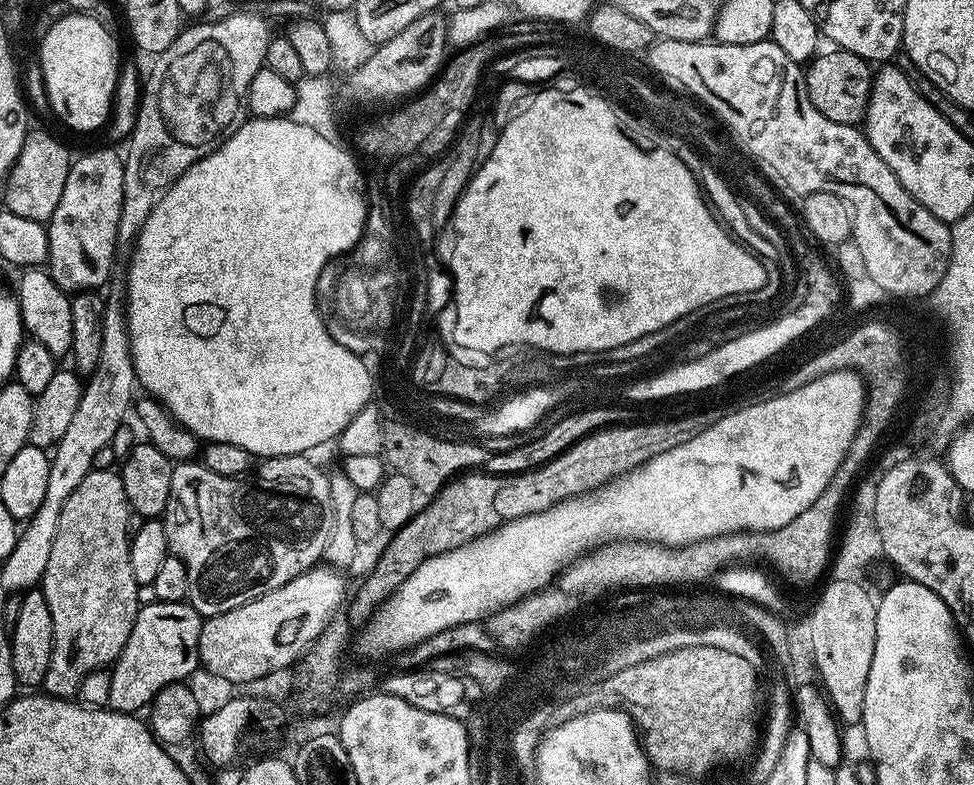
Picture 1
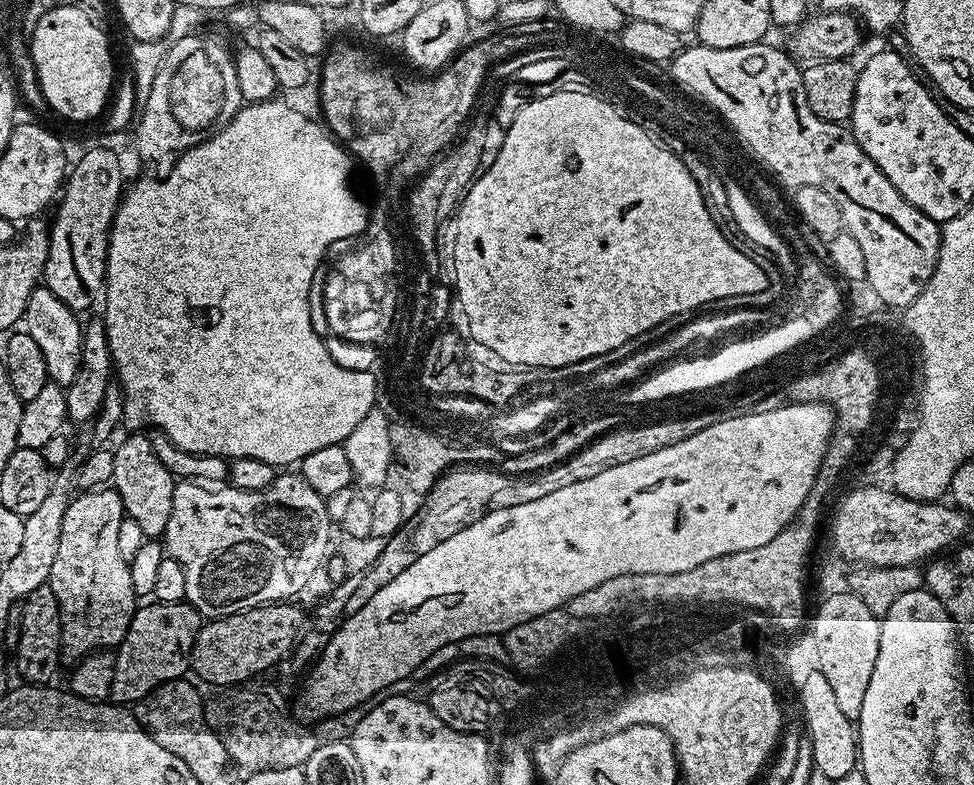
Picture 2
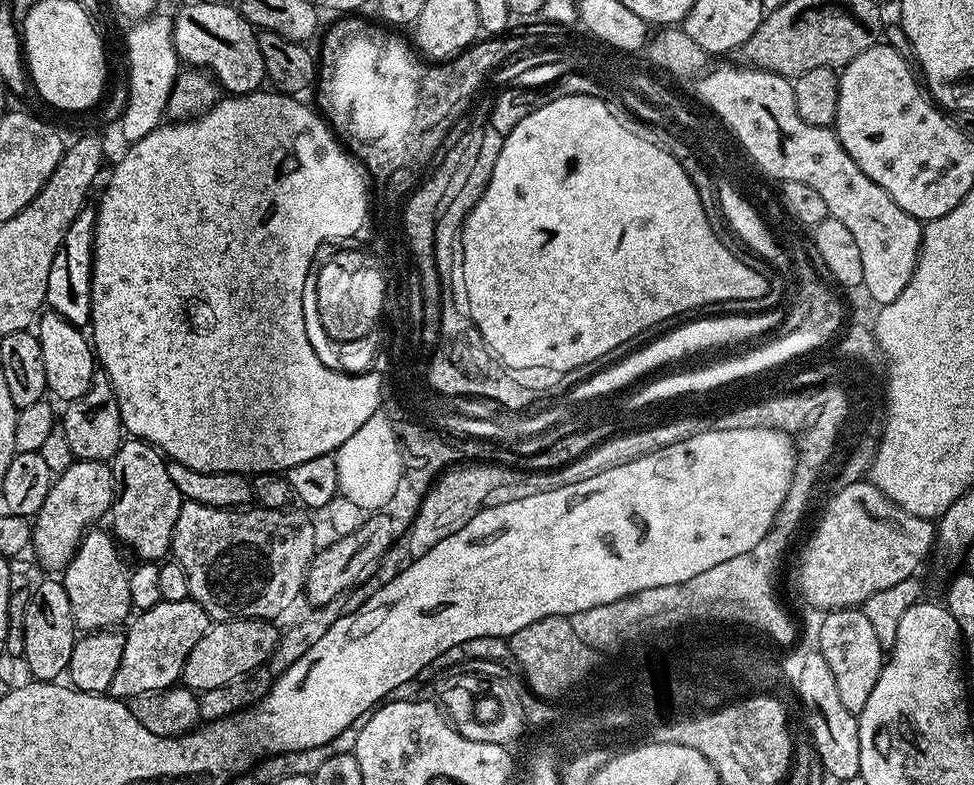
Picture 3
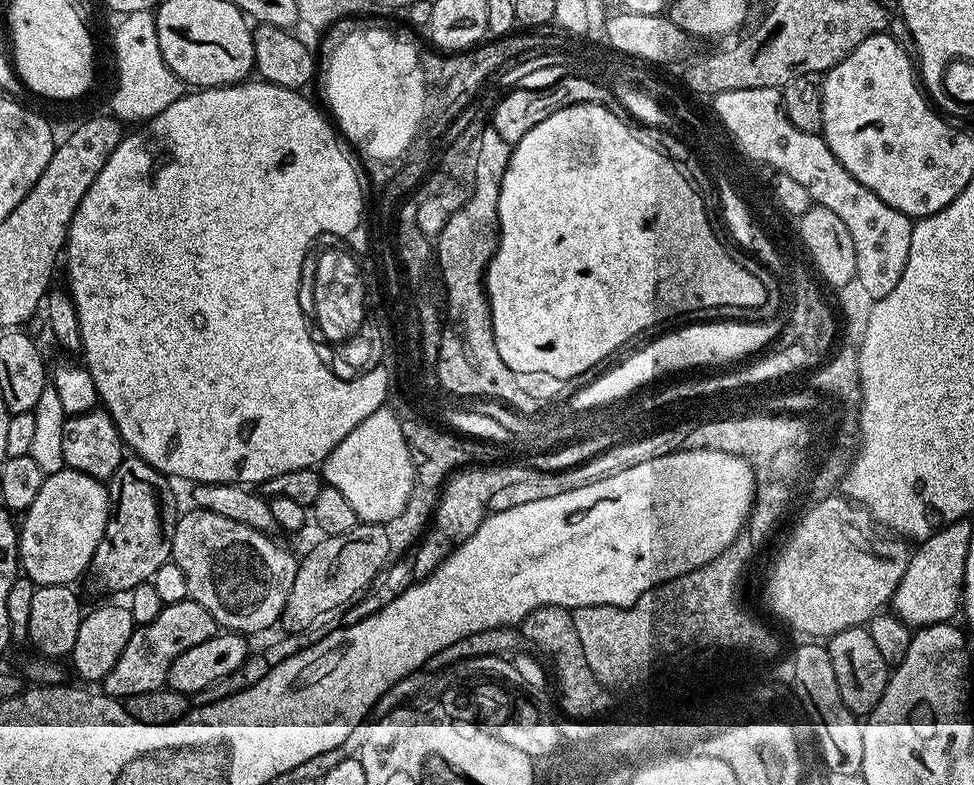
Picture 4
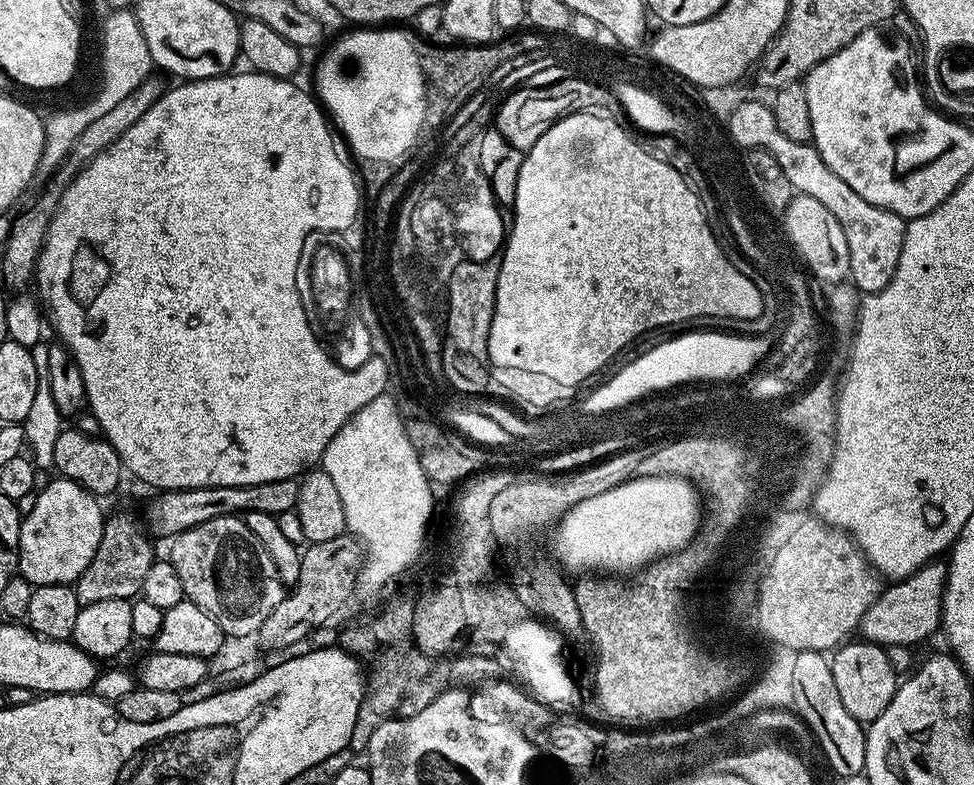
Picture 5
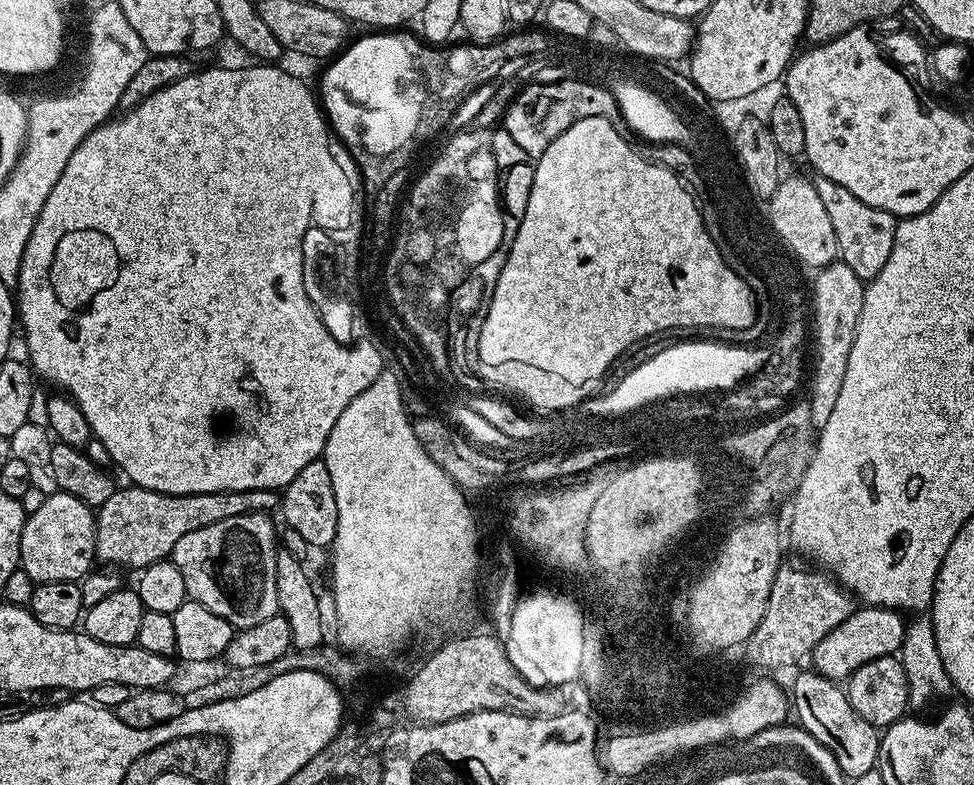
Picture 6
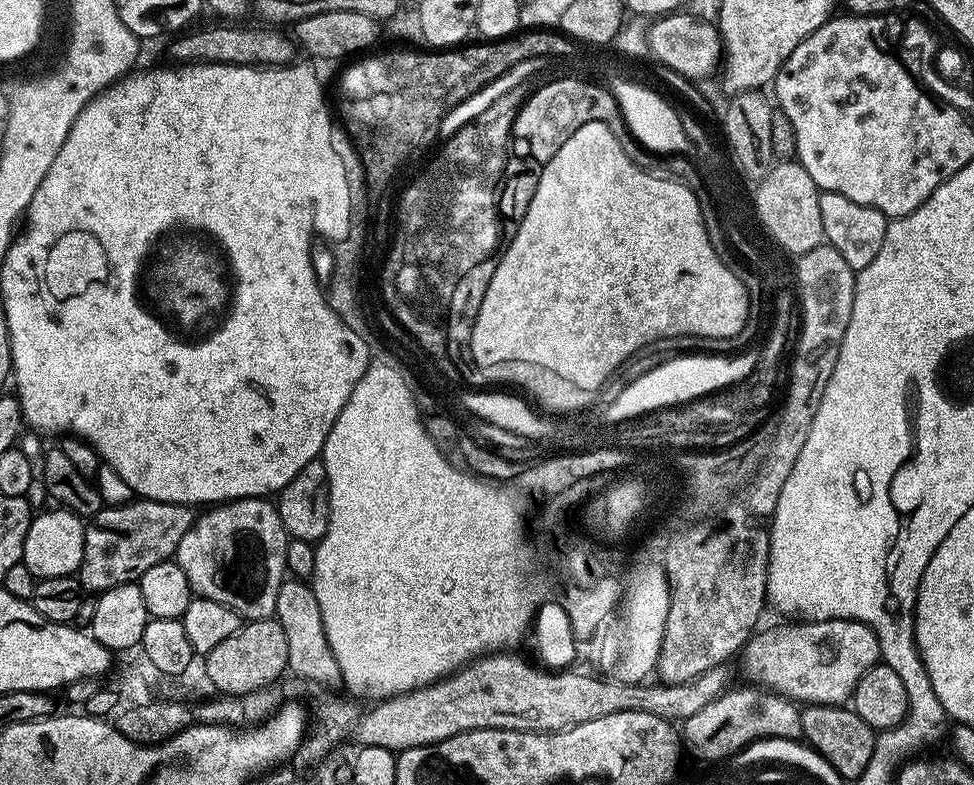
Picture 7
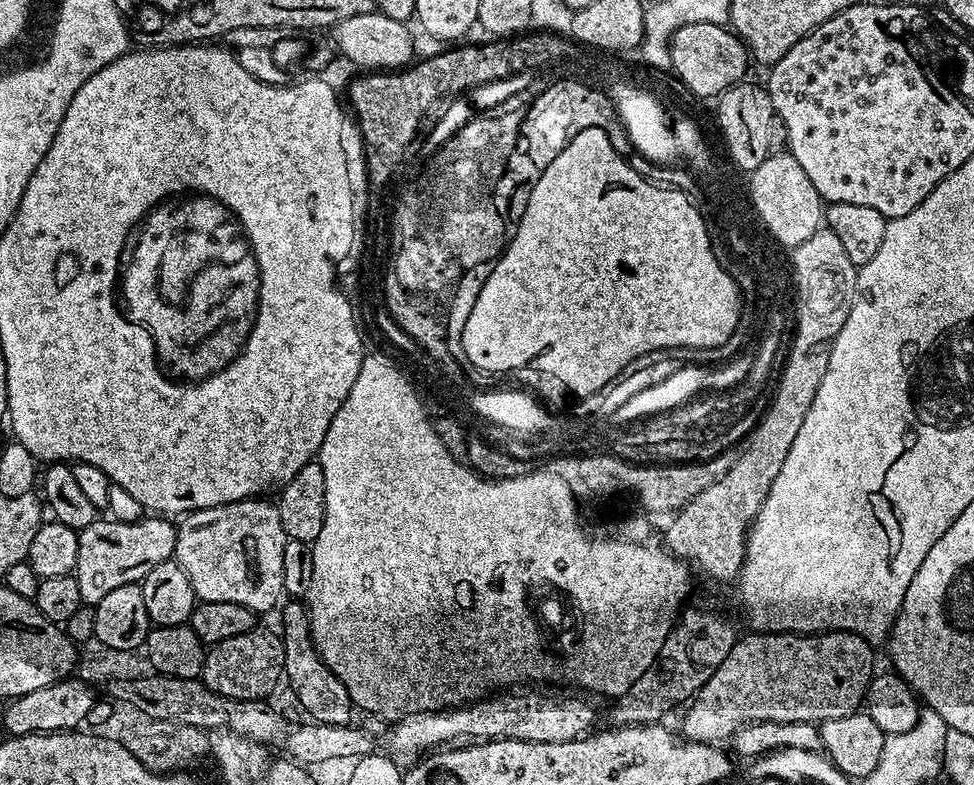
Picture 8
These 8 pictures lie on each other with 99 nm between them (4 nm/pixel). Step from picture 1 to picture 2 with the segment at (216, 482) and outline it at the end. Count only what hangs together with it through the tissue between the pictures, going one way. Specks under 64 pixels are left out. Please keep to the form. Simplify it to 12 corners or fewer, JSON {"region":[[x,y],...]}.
{"region":[[295,471],[182,480],[162,543],[201,617],[291,601],[334,521]]}

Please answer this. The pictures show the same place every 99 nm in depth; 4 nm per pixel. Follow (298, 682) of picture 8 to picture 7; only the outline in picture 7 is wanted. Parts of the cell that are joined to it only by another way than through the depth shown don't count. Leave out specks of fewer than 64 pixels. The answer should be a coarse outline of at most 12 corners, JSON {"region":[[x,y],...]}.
{"region":[[286,578],[274,619],[287,671],[308,684],[341,683],[311,583]]}

